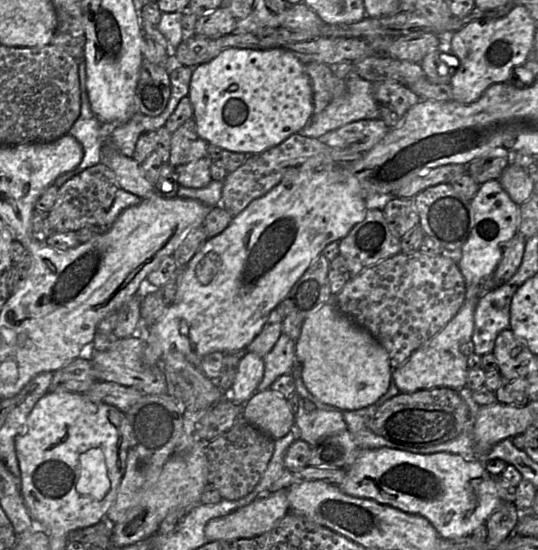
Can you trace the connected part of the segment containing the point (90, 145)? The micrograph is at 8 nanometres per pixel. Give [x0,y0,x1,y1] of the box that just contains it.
[53,60,117,187]

